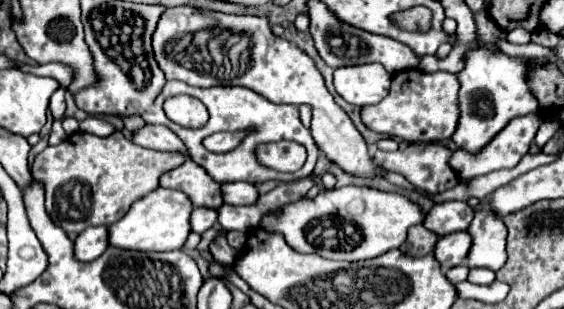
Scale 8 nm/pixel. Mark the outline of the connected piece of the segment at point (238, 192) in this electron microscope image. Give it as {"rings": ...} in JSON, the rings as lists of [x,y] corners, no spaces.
{"rings":[[[232,183],[232,185],[222,185],[224,189],[224,201],[228,205],[254,205],[258,201],[258,189],[256,185],[248,183]]]}

